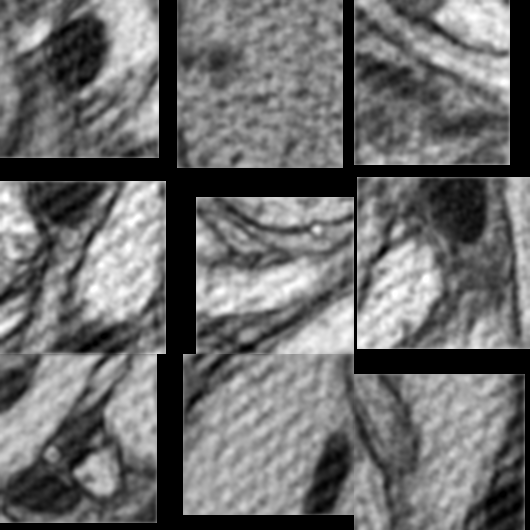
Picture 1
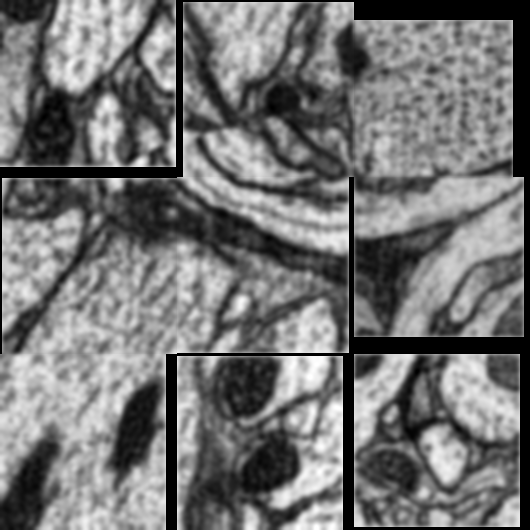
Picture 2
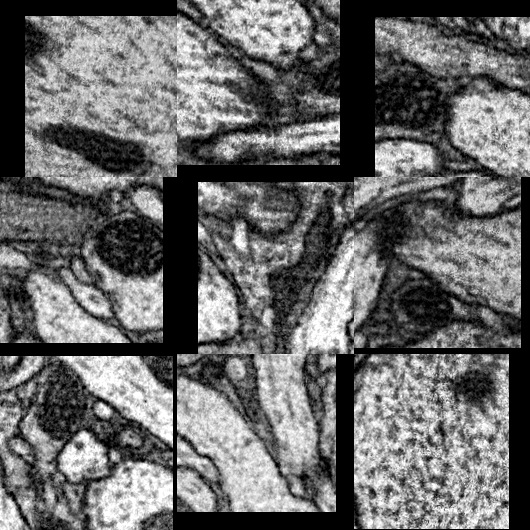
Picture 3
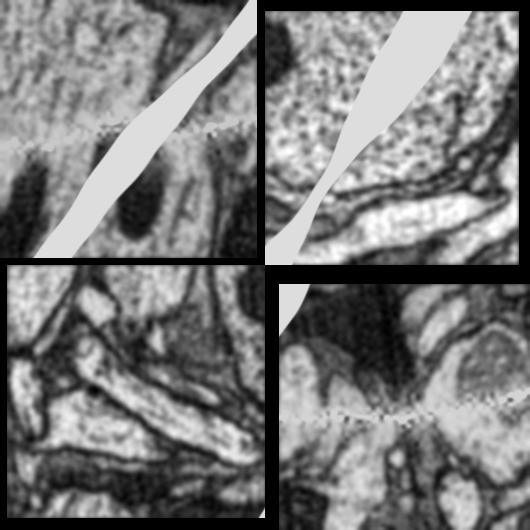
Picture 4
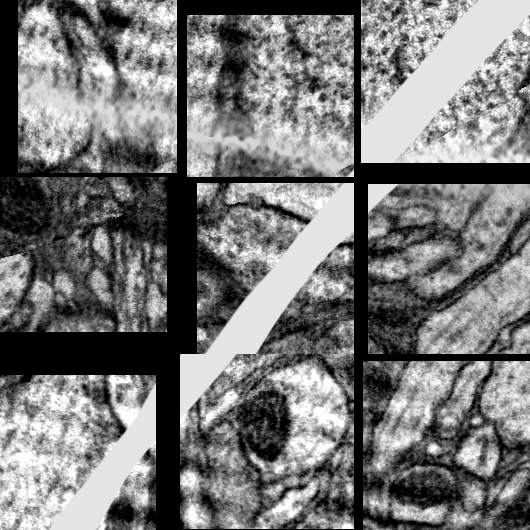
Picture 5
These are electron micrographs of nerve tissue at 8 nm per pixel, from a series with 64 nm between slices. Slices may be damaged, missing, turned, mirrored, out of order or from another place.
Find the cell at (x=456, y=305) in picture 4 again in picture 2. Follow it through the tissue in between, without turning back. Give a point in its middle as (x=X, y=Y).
(x=485, y=277)

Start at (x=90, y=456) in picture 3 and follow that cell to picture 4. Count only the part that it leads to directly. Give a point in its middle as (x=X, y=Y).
(x=459, y=500)

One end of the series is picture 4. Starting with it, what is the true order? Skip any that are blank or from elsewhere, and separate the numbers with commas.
4, 2, 3, 1, 5

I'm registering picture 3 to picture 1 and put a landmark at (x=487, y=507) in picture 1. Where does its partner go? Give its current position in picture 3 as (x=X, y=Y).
(x=423, y=287)

